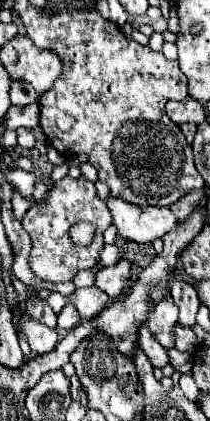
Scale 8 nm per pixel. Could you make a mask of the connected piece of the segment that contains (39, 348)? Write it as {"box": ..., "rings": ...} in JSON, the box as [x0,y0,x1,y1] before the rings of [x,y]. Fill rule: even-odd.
{"box":[16,311,58,357],"rings":[[[20,311],[20,321],[18,323],[20,323],[20,329],[16,329],[16,333],[24,333],[34,357],[50,353],[56,347],[56,343],[58,343],[56,329],[50,329],[44,323],[34,321],[24,311]]]}

